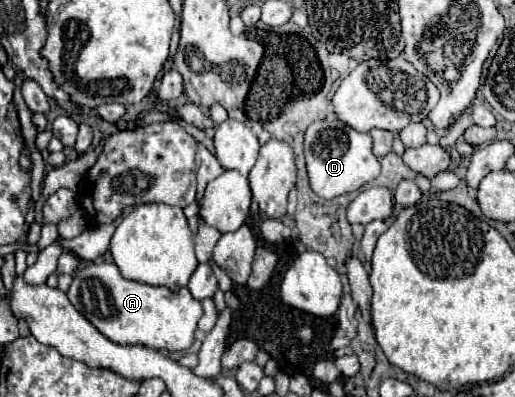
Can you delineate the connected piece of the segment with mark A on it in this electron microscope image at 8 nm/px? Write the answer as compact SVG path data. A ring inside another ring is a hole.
M87 263L67 289L67 299L77 311L97 327L109 341L119 345L145 345L161 351L185 351L193 343L197 321L203 315L201 303L191 297L183 287L179 293L171 293L167 287L153 287L125 279L115 263Z

